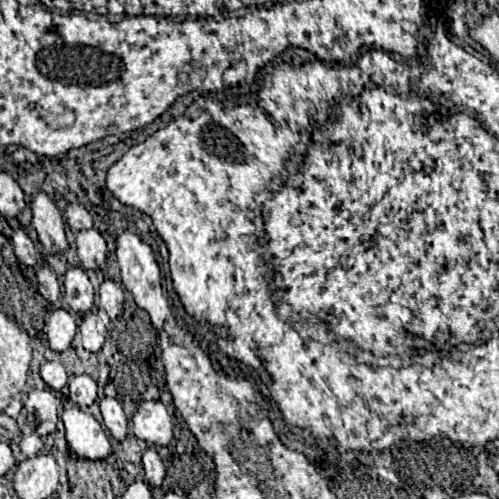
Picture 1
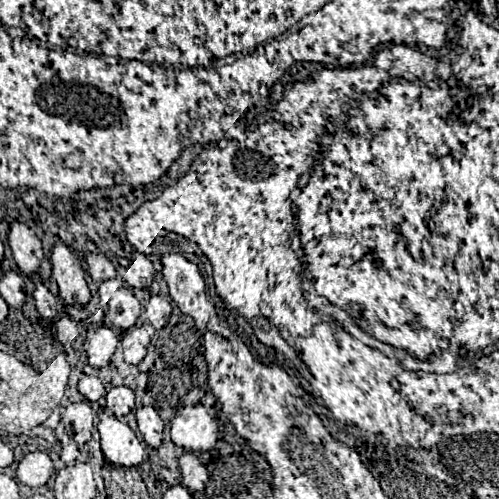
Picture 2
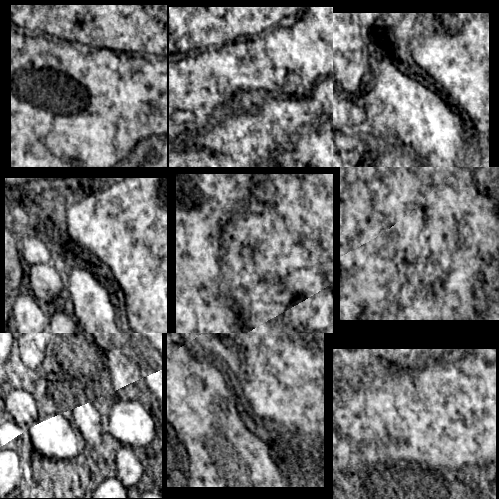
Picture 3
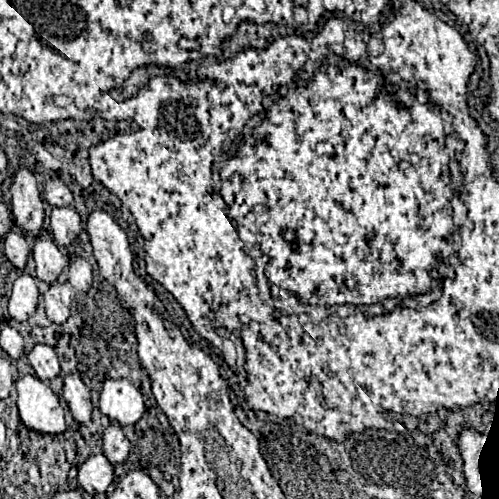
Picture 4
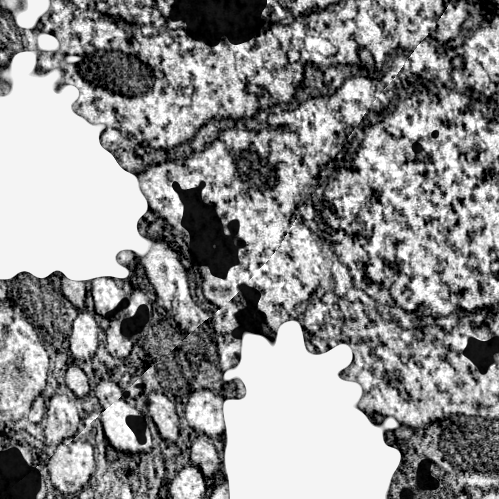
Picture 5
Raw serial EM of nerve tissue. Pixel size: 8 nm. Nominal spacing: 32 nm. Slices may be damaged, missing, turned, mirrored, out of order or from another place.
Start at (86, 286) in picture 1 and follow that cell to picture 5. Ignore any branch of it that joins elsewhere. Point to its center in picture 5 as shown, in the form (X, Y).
(108, 298)

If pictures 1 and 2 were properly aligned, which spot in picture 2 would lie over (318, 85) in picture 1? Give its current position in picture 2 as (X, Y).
(328, 88)

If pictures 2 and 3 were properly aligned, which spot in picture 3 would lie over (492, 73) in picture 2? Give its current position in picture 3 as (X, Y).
(404, 122)

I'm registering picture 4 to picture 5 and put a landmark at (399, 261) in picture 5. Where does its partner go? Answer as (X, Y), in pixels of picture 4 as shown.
(300, 240)

